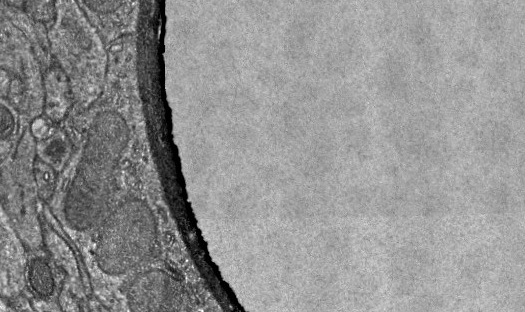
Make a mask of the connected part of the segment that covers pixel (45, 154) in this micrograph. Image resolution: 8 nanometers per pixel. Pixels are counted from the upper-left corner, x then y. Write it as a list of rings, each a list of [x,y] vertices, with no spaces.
[[[61,126],[56,127],[53,135],[36,142],[37,158],[50,165],[56,173],[64,169],[72,152],[73,145]]]

